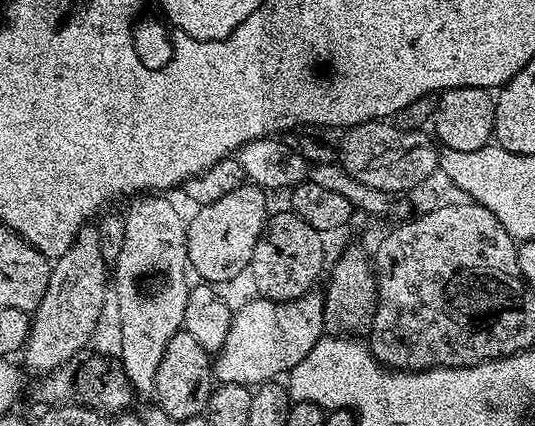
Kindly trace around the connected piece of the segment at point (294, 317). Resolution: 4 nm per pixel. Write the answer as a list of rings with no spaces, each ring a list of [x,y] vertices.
[[[318,291],[305,293],[295,301],[267,301],[253,299],[230,318],[228,339],[213,358],[215,378],[221,383],[238,383],[257,387],[289,374],[316,347],[324,335],[323,294]]]

